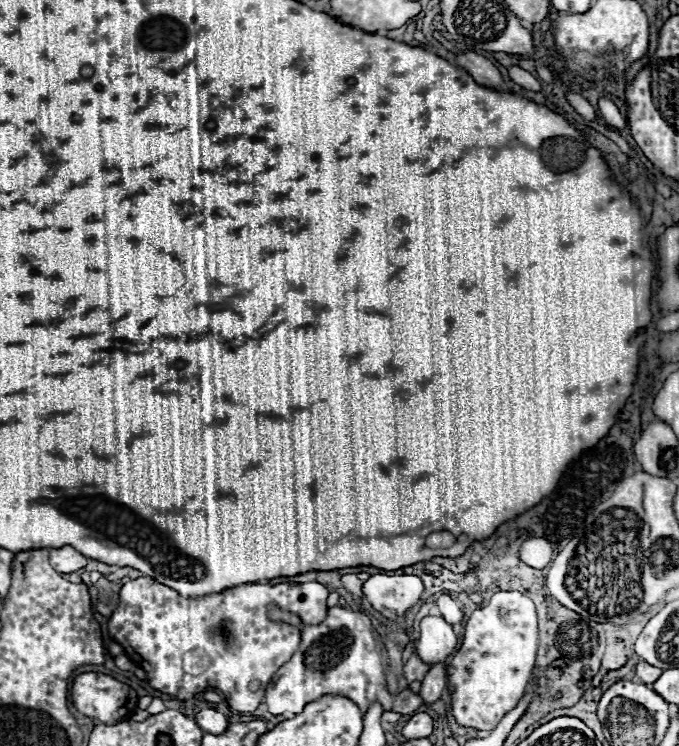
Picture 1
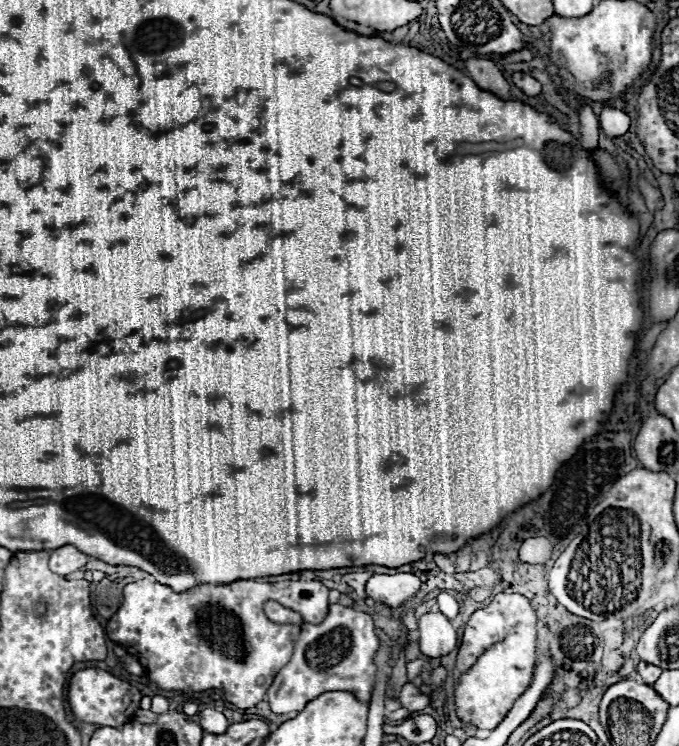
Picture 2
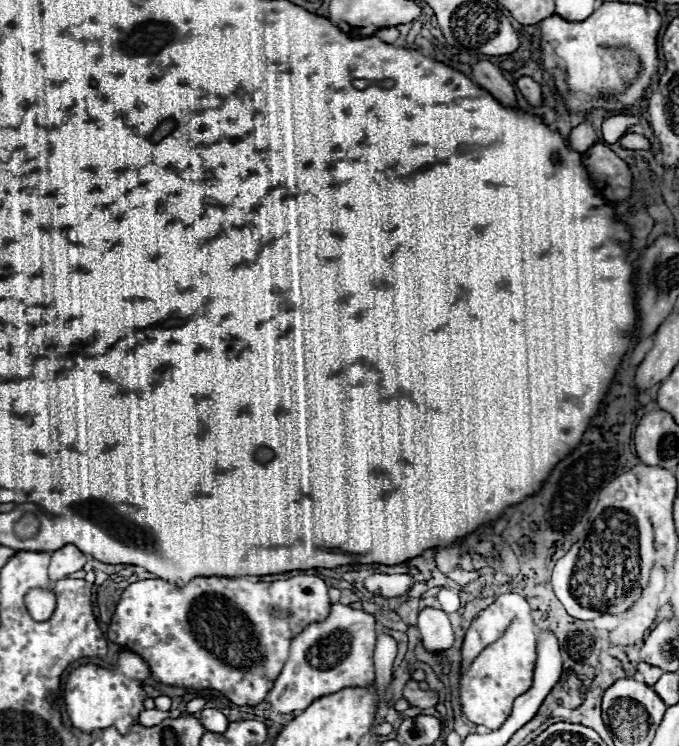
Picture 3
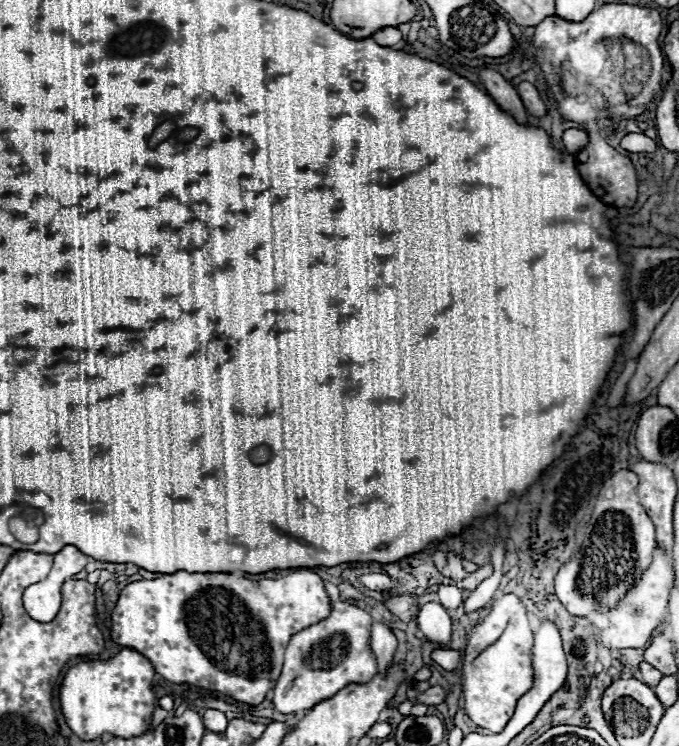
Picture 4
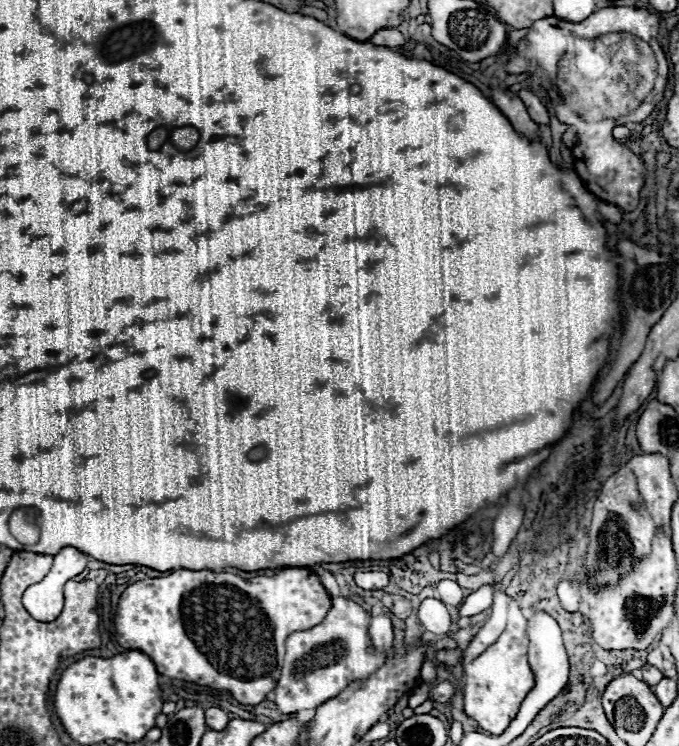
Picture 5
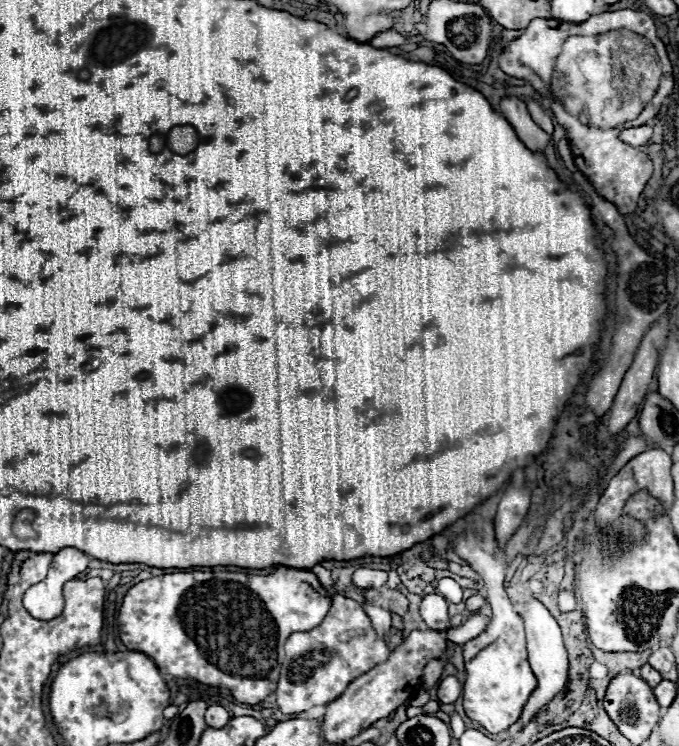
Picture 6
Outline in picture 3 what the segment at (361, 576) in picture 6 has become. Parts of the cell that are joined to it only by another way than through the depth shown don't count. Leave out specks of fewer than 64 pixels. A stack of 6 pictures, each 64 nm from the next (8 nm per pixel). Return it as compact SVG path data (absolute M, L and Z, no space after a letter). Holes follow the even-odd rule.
M372 574L364 580L364 586L384 598L396 598L410 590L414 580L408 574Z

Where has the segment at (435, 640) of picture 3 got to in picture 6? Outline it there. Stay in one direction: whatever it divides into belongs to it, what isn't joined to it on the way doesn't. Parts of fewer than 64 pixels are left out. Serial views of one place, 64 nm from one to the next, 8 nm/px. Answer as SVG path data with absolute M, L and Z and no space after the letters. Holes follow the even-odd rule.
M428 594L422 598L420 614L428 628L432 630L448 630L450 628L450 616L448 616L448 602L440 594Z

